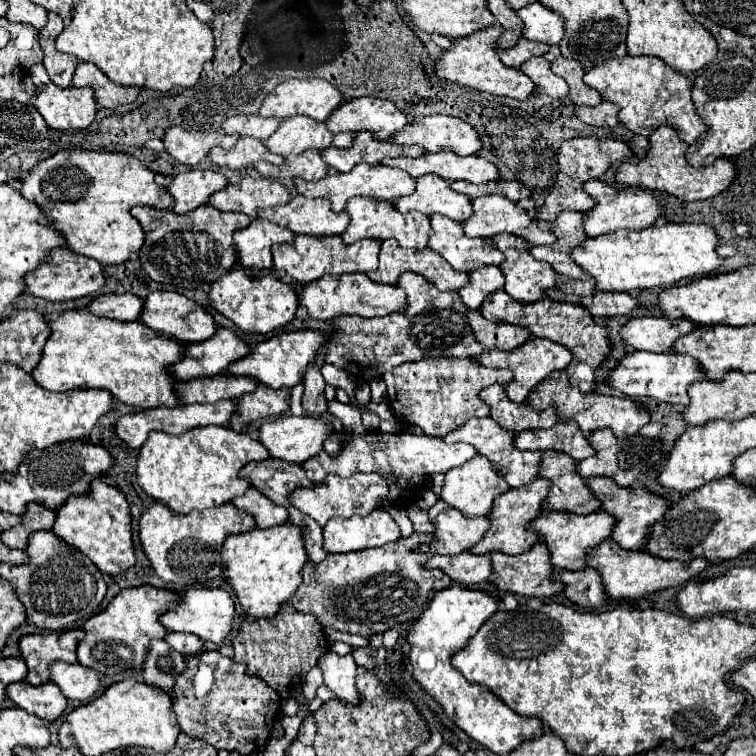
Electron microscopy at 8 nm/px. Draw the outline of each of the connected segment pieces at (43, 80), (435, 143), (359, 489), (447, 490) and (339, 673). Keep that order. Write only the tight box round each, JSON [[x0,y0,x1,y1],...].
[[29,64,49,86],[391,114,483,156],[289,474,389,526],[441,456,507,516],[319,650,361,704]]

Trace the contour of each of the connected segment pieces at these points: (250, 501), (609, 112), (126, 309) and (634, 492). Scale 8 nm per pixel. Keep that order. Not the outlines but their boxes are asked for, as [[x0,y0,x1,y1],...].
[[231,486,289,528],[575,102,619,126],[89,294,143,322],[587,476,669,550]]

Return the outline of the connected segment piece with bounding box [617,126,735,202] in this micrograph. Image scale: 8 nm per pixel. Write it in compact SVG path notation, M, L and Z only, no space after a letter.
M659 126L651 136L649 136L649 152L645 160L639 160L637 164L621 164L617 170L617 182L621 186L639 186L639 188L649 188L649 190L661 190L671 196L677 196L679 200L693 202L693 200L707 200L715 198L723 190L731 186L735 180L735 164L727 158L717 158L711 166L703 168L693 168L685 160L685 150L689 148L687 142L681 142L679 134L671 126Z

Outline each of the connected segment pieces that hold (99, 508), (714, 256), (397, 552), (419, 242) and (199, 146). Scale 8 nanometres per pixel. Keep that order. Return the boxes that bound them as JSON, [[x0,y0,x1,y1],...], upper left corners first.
[[53,478,135,576],[571,222,725,292],[291,540,445,638],[341,198,429,250],[163,126,239,166]]

